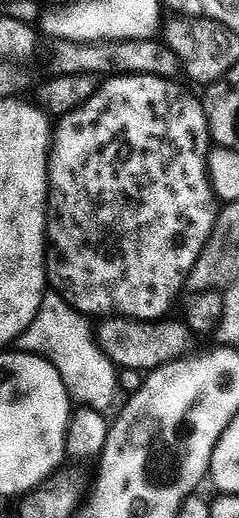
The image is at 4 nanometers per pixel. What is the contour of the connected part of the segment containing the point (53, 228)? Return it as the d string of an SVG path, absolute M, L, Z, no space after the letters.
M116 74L114 77L108 78L99 86L99 90L93 93L93 97L89 97L89 101L85 101L76 111L71 111L69 114L62 116L58 120L57 126L53 131L53 138L51 140L51 154L47 165L47 178L49 180L49 210L47 212L47 281L52 292L60 295L69 306L73 307L79 314L86 317L93 317L99 315L102 311L111 311L107 313L114 313L119 317L126 317L129 319L146 319L148 321L163 321L168 318L167 315L171 311L171 306L175 303L175 298L179 295L179 290L185 287L188 282L188 276L194 269L194 265L198 258L201 257L202 251L205 249L207 242L210 241L212 232L214 231L215 222L218 221L221 204L215 197L215 191L211 187L211 179L207 175L207 157L208 152L202 151L201 148L212 142L212 137L208 131L207 115L204 111L203 104L198 98L194 99L191 95L186 95L181 88L175 85L176 82L170 81L168 78L159 78L156 75L123 75Z

